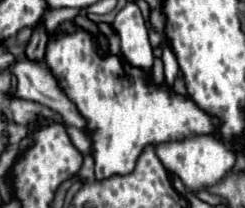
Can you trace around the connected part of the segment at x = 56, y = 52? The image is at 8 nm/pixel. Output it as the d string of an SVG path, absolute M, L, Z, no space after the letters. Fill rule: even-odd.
M77 29L75 33L61 35L61 37L51 35L45 59L47 59L47 67L57 77L65 95L77 105L81 115L85 115L85 119L89 119L89 131L93 131L93 135L89 135L89 137L93 141L95 177L99 181L109 179L113 175L131 173L135 167L137 155L149 143L157 145L157 143L165 143L165 141L185 139L189 135L207 135L207 133L213 133L213 129L217 127L217 119L205 115L205 111L201 111L189 97L175 95L165 85L163 87L149 85L145 81L145 73L141 69L125 63L125 59L113 57L113 55L101 59L97 55L97 47L91 43L91 37L85 29Z

